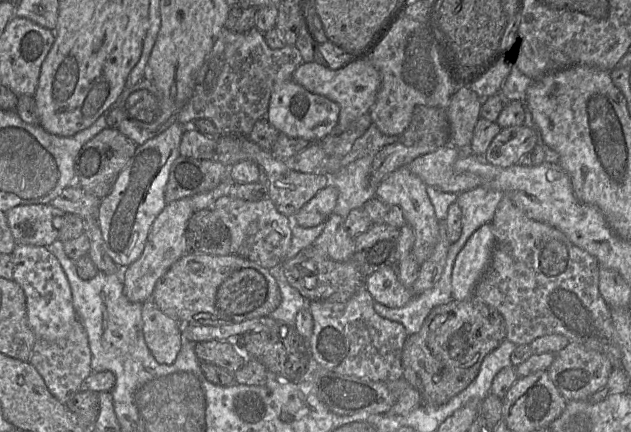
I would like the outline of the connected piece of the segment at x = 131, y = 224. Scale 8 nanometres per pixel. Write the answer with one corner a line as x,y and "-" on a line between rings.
174,122
159,135
137,146
111,192
101,199
99,227
106,251
119,268
126,268
140,257
151,225
166,206
165,189
170,168
180,156
179,145
184,130
184,125

